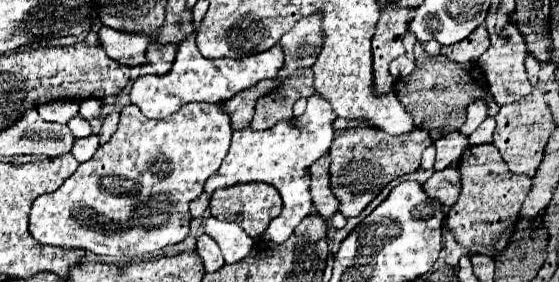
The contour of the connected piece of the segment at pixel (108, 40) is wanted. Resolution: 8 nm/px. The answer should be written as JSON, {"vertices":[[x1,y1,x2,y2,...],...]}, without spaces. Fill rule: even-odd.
{"vertices":[[101,28,99,30,99,44,109,54,109,58,135,66,135,64,145,64,145,50,149,44,149,38,145,34,127,34,119,32,113,28]]}

